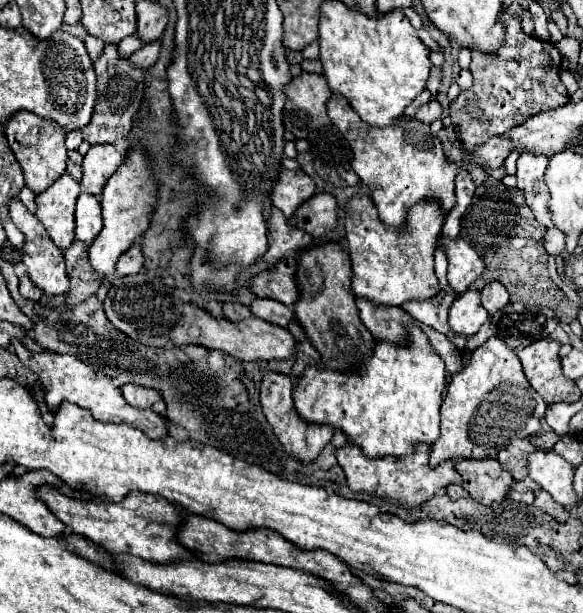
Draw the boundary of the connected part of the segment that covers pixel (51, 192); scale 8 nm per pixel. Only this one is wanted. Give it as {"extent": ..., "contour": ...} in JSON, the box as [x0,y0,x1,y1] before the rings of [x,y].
{"extent":[36,173,80,251],"contour":[[[64,173],[54,185],[36,197],[38,211],[36,217],[46,227],[50,239],[58,249],[66,251],[74,243],[74,207],[80,195],[80,185]]]}

